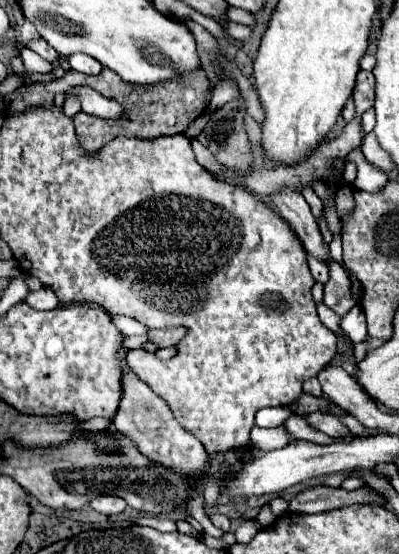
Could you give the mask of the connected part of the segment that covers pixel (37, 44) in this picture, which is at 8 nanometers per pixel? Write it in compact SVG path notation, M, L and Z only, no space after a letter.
M34 38L30 42L24 42L24 46L30 48L30 50L34 50L36 54L40 54L42 58L46 58L50 62L54 62L54 56L58 56L58 52L46 40L42 40L42 38Z

